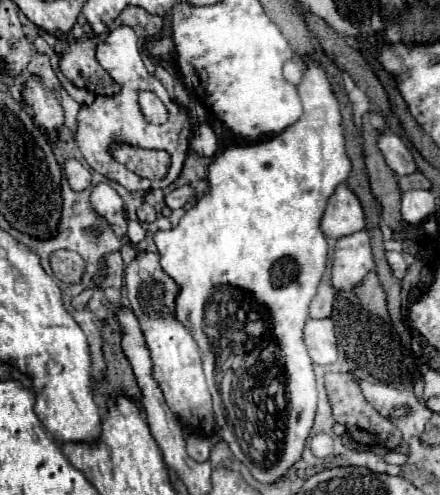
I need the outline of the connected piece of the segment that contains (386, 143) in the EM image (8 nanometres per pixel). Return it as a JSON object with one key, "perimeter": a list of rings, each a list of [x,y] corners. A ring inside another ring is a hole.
{"perimeter":[[[384,133],[384,135],[380,137],[380,141],[378,141],[378,147],[380,147],[380,151],[384,153],[386,165],[388,165],[398,177],[416,173],[414,159],[412,159],[408,147],[402,143],[402,139],[400,139],[398,135]]]}

